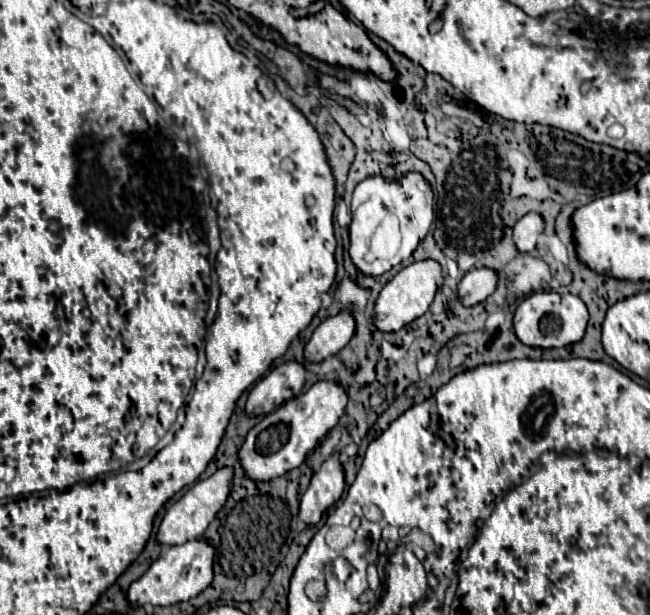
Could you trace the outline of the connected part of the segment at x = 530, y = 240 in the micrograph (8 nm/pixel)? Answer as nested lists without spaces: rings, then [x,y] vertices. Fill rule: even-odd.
[[[537,212],[525,214],[513,228],[513,240],[517,250],[521,252],[531,252],[537,246],[537,236],[543,234],[545,230],[545,220]]]

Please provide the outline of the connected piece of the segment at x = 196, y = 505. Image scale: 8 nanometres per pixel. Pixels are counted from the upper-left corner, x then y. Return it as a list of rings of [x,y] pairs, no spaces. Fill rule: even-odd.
[[[223,466],[219,468],[213,476],[205,478],[205,480],[199,480],[193,488],[189,488],[181,500],[177,500],[167,512],[165,512],[165,518],[161,522],[161,528],[159,528],[159,542],[161,544],[169,544],[169,546],[175,546],[175,544],[181,544],[181,542],[187,542],[187,540],[193,540],[193,538],[199,538],[209,522],[217,516],[217,512],[225,506],[229,494],[231,494],[231,480],[233,480],[233,468],[231,466]]]

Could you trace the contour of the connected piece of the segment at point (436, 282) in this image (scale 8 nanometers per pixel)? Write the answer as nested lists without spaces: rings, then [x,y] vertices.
[[[421,260],[421,262],[409,264],[407,268],[397,272],[395,278],[391,282],[387,282],[387,286],[381,290],[381,294],[375,302],[375,310],[373,310],[375,326],[383,332],[393,332],[393,330],[399,330],[405,324],[413,322],[415,318],[423,316],[427,312],[427,308],[431,306],[435,292],[443,286],[443,282],[445,282],[445,278],[443,278],[443,270],[441,270],[439,262]]]

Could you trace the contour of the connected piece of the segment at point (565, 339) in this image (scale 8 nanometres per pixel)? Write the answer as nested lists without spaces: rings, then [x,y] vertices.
[[[543,291],[525,298],[515,310],[515,334],[527,346],[541,346],[541,348],[557,348],[569,346],[583,338],[587,328],[587,308],[581,298],[569,294],[557,294],[553,291]]]

